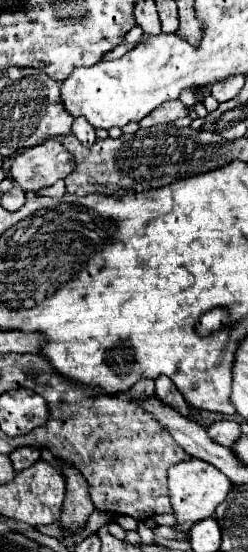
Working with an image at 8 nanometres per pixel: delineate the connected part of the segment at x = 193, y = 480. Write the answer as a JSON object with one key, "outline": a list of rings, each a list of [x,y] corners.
{"outline":[[[192,458],[188,462],[180,462],[180,464],[172,466],[168,472],[168,486],[170,486],[170,500],[172,500],[174,516],[176,516],[174,528],[180,534],[188,534],[196,522],[212,516],[216,506],[220,502],[224,502],[226,494],[232,488],[230,480],[218,468],[214,468],[208,462],[198,460],[198,458]]]}

